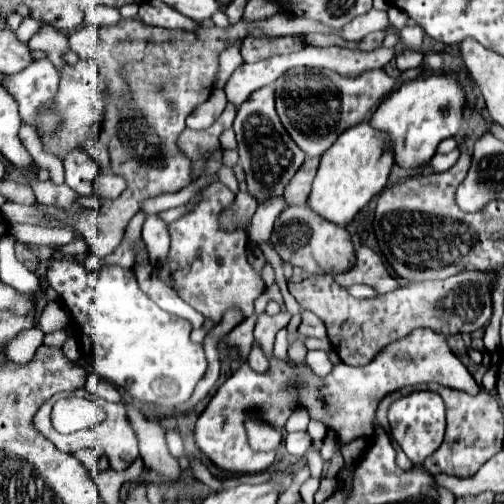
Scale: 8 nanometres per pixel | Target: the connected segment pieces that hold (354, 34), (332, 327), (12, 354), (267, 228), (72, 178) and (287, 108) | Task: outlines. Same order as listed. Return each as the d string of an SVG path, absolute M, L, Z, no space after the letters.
M369 10L367 14L357 16L347 28L343 28L339 34L333 34L331 30L323 28L319 22L307 20L307 18L297 18L291 16L287 12L277 12L273 18L261 20L261 22L237 22L235 26L229 28L219 28L219 26L211 26L211 28L199 28L195 32L185 32L185 30L163 30L157 26L147 26L141 20L121 20L115 26L101 26L101 28L79 28L75 34L69 36L69 46L71 50L79 56L79 60L91 60L97 62L101 74L107 80L107 90L105 90L105 120L103 120L103 130L107 134L107 146L109 146L109 156L111 156L111 170L117 176L123 176L129 184L129 188L117 198L113 200L109 206L103 206L101 210L89 210L85 214L65 214L65 212L57 212L53 208L45 208L41 204L37 204L37 208L41 208L45 214L57 216L59 220L71 224L73 228L77 228L87 244L91 246L91 252L99 258L107 258L109 254L113 254L117 250L117 246L123 240L123 230L125 224L141 210L143 200L147 198L155 198L167 192L177 192L185 186L191 184L191 160L185 158L183 150L177 146L177 138L179 134L185 130L185 118L197 110L197 106L201 106L203 102L209 100L213 84L215 84L215 76L219 72L219 54L221 50L239 44L241 40L249 36L249 32L257 28L261 30L265 36L287 36L287 34L299 34L303 30L303 34L319 34L319 36L327 36L327 46L333 44L333 38L343 38L343 40L361 40L363 36L377 32L377 30L387 30L389 28L389 18L387 12L383 10Z
M467 270L445 280L433 282L411 282L395 292L379 295L379 298L355 298L333 276L321 274L305 278L299 284L289 284L289 292L295 296L303 310L311 310L323 318L329 340L337 356L351 366L369 364L387 344L405 338L415 328L431 328L445 336L465 334L483 328L493 312L491 290L495 274Z
M39 328L33 330L25 330L23 334L19 334L9 346L7 346L7 354L13 362L29 362L37 350L37 346L43 344L43 332Z
M271 198L271 200L265 200L257 212L253 214L253 224L251 224L251 240L253 244L261 242L261 240L269 240L269 234L273 230L273 222L275 218L283 212L285 208L285 200L283 198Z
M69 150L61 160L65 166L65 184L79 196L95 196L93 184L101 170L99 162L93 160L87 150Z
M287 70L275 82L275 104L277 114L297 142L297 146L309 156L321 156L327 148L331 148L337 136L363 122L365 116L391 92L395 80L383 70L371 70L361 78L347 80L329 70Z

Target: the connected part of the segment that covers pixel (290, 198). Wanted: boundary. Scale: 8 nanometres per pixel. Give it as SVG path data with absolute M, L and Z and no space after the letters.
M307 158L299 172L293 176L291 184L285 188L285 200L287 204L307 204L307 198L311 194L311 184L319 168L319 158Z

